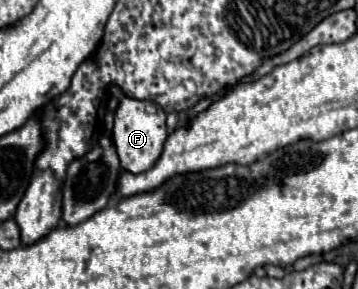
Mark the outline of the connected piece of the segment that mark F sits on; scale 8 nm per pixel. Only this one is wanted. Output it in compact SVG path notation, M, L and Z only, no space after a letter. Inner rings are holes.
M111 87L111 93L119 97L119 107L115 113L115 127L113 127L113 143L117 155L121 159L121 167L131 173L143 173L153 167L163 151L163 143L167 139L167 125L165 125L165 111L153 101L137 101L121 95L117 87Z

